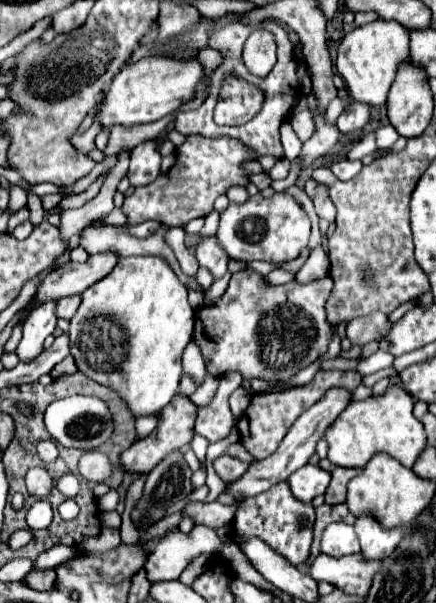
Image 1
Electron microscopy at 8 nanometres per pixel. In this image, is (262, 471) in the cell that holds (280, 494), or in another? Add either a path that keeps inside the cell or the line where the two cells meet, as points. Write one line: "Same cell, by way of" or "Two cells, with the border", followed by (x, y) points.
Two cells, with the border (244, 498), (257, 496), (259, 495), (259, 493), (268, 491), (269, 489), (271, 489), (271, 487), (277, 485), (277, 483), (288, 481)

